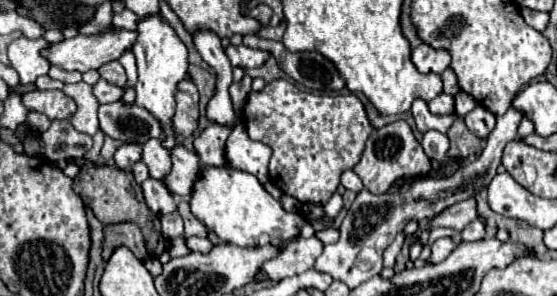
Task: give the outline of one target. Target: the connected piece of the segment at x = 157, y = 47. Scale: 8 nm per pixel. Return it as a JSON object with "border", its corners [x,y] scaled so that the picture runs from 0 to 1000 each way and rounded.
{"border":[[[285,54],[285,61],[260,61],[250,68],[250,142],[239,155],[239,182],[246,196],[246,250],[250,270],[242,284],[242,351],[268,372],[289,419],[293,466],[289,486],[300,507],[311,507],[321,473],[311,432],[311,385],[314,385],[314,318],[318,284],[336,257],[336,162],[314,115],[314,101]]]}

